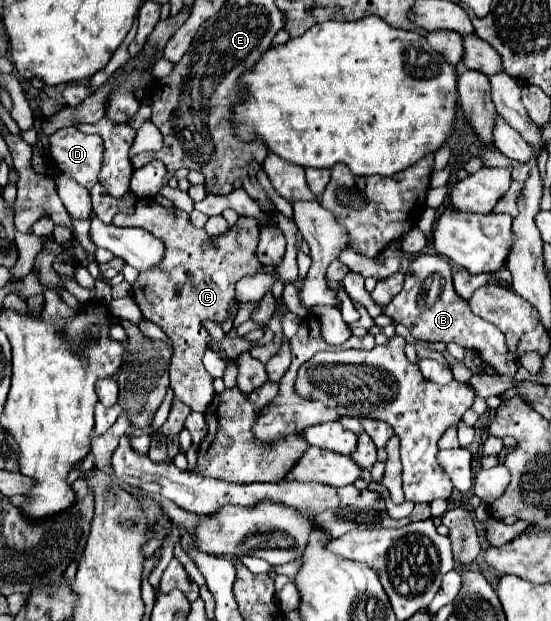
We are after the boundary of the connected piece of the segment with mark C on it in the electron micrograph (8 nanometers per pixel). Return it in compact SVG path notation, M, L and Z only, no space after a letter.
M95 184L91 188L91 202L93 214L105 224L111 224L113 220L115 226L145 228L165 242L163 264L155 270L139 274L133 284L133 298L139 304L143 316L159 324L163 332L173 340L173 358L169 374L175 396L185 402L193 412L205 412L205 408L215 396L215 390L213 376L207 374L201 364L201 358L209 346L209 332L203 328L203 324L207 320L223 324L231 316L237 280L241 280L243 276L259 274L259 270L263 268L257 258L257 244L261 232L259 222L249 216L239 216L235 226L231 226L225 234L213 238L207 234L205 228L195 228L187 212L177 208L165 208L147 198L137 200L133 192L127 192L121 198L113 198L105 192L101 184Z

